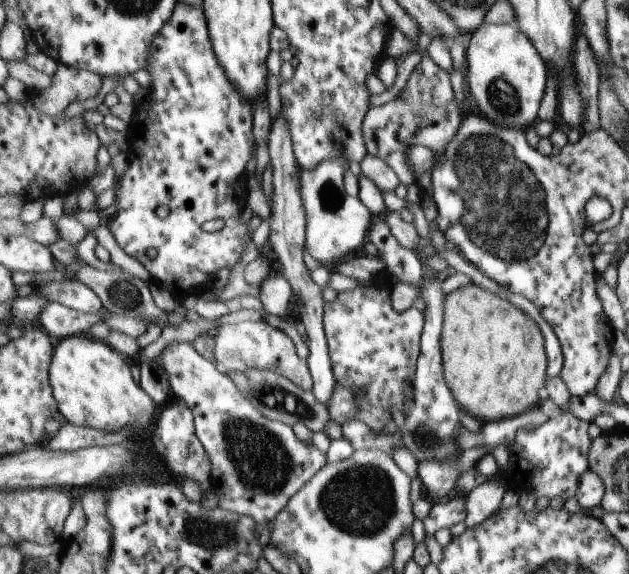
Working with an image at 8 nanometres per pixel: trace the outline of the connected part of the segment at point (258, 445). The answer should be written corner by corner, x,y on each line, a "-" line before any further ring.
189,342
167,346
160,357
170,378
172,396
181,397
193,411
197,436
211,456
212,488
218,496
218,504
225,510
255,518
262,527
271,524
288,507
293,496
327,464
327,454
295,436
288,424
267,418
261,407
254,405
251,398
237,388
228,373
203,358

